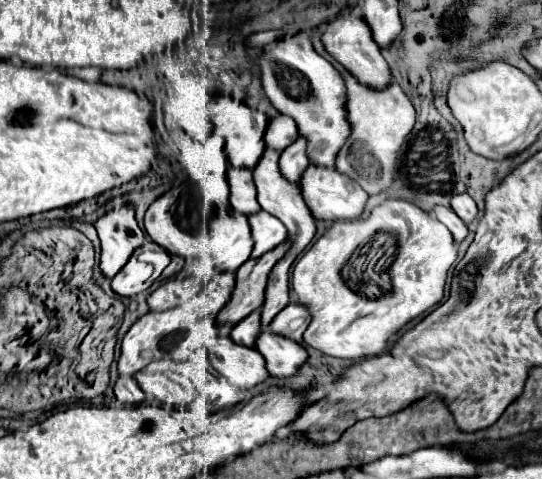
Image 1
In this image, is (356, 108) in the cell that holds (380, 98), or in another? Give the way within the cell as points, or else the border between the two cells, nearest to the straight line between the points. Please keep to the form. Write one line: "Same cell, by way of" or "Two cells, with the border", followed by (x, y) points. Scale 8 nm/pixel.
Same cell, by way of (365, 98)

